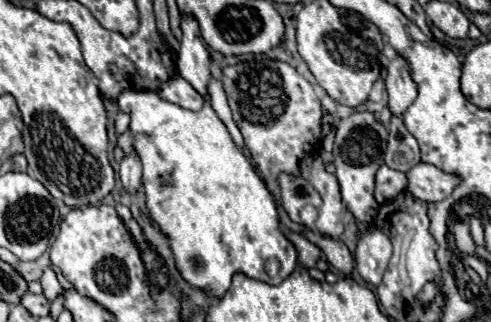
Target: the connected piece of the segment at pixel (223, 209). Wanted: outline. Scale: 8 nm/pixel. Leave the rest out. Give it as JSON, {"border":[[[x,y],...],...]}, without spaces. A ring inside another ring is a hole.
{"border":[[[182,17],[184,37],[180,41],[182,49],[178,55],[178,73],[200,91],[204,105],[200,111],[188,111],[172,105],[152,92],[126,89],[118,97],[118,105],[122,111],[130,113],[130,131],[134,133],[134,149],[138,151],[144,165],[144,191],[146,191],[146,207],[150,217],[160,225],[160,231],[170,239],[170,249],[174,253],[176,269],[184,277],[184,281],[204,291],[210,297],[222,299],[228,287],[232,285],[232,277],[242,273],[246,277],[264,281],[268,285],[280,285],[298,265],[298,253],[292,241],[280,229],[278,207],[268,191],[266,183],[256,173],[250,159],[236,147],[226,125],[220,121],[210,103],[208,83],[212,79],[212,59],[208,47],[202,43],[198,25],[192,17]],[[278,263],[278,273],[272,275],[270,265]]]}

